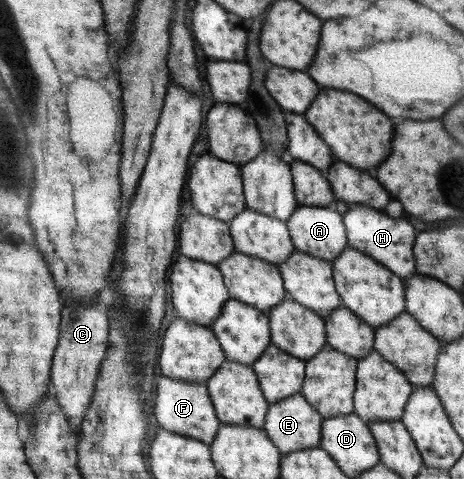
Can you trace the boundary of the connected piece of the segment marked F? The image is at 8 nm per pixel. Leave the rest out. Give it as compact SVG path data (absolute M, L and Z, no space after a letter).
M162 375L155 378L155 400L153 401L153 415L159 424L169 433L175 433L181 437L187 437L200 441L205 445L211 445L215 439L220 421L214 414L206 384L175 381Z

